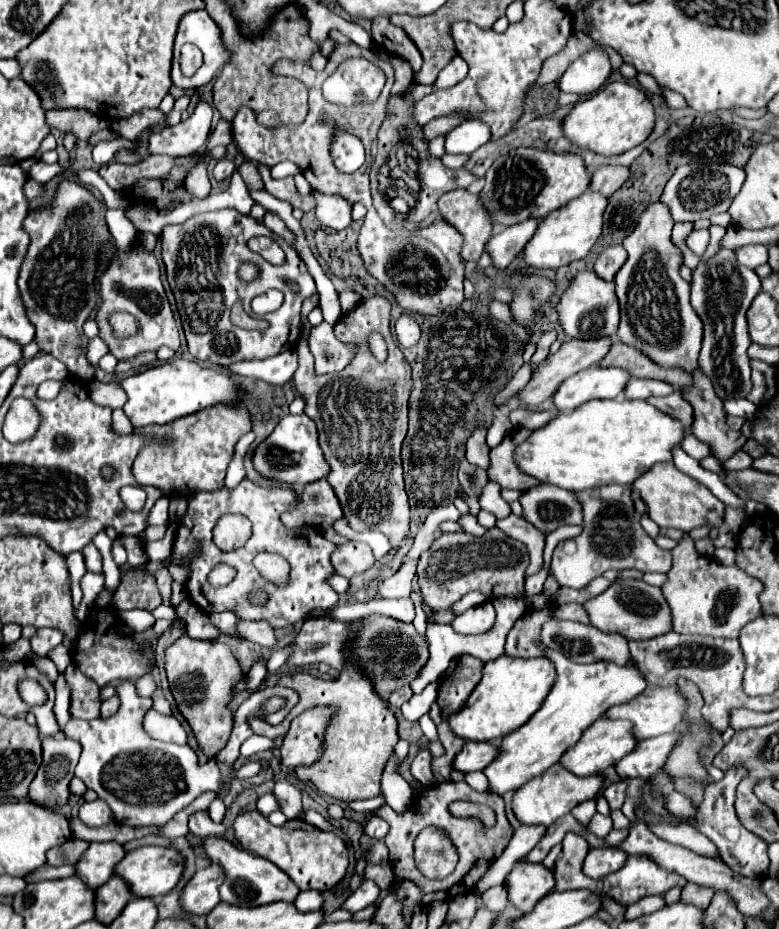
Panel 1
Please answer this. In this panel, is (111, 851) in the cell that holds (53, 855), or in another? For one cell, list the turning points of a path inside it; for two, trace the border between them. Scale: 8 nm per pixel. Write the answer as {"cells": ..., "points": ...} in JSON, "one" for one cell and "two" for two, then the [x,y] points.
{"cells":"two","points":[[75,865],[77,864],[77,861],[80,861],[82,854],[84,854],[84,852],[88,849],[89,843]]}

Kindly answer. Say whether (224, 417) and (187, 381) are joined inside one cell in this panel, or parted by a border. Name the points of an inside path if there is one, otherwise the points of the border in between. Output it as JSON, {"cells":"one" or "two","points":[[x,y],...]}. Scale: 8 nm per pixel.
{"cells":"two","points":[[134,428],[151,425],[163,426],[184,416],[196,415],[196,412],[201,412],[217,405],[224,405],[225,407],[245,406],[251,421]]}

